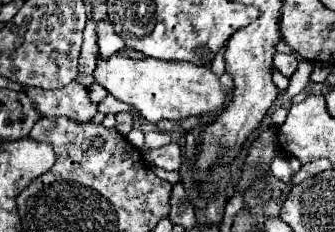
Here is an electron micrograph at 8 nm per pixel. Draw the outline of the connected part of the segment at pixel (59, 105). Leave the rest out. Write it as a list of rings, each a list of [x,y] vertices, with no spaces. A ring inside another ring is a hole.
[[[77,79],[69,85],[53,91],[45,91],[39,87],[25,87],[25,95],[31,97],[35,109],[43,117],[67,117],[75,123],[91,123],[97,113],[97,103],[91,101],[87,87],[83,87]]]

